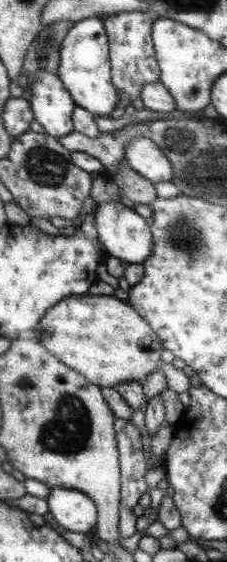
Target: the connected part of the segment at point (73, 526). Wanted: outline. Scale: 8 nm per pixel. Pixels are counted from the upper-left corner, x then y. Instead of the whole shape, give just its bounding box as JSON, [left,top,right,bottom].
[46,487,97,535]

